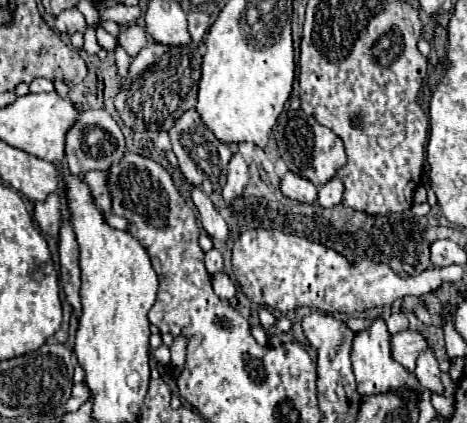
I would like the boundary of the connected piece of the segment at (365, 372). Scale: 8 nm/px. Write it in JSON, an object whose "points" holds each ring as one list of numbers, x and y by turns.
{"points":[[381,318,373,322,365,332,359,332,353,340,353,354,351,354,357,390,361,396,373,396,373,394,387,394,387,392,417,392,423,394,421,384,417,382,415,374,403,368,399,362,391,356,391,334,387,332,387,326]]}

